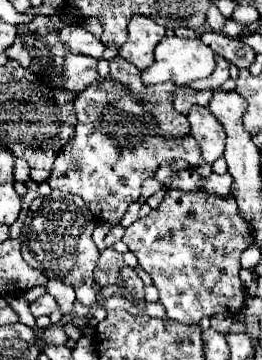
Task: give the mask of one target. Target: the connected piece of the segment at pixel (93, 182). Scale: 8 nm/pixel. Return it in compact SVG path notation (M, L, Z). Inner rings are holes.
M101 78L75 96L73 104L77 112L75 136L55 158L47 184L57 190L81 194L89 210L103 222L119 224L129 204L137 202L143 180L153 176L163 162L187 160L189 166L203 162L193 136L185 136L181 142L163 138L155 118L117 80Z

